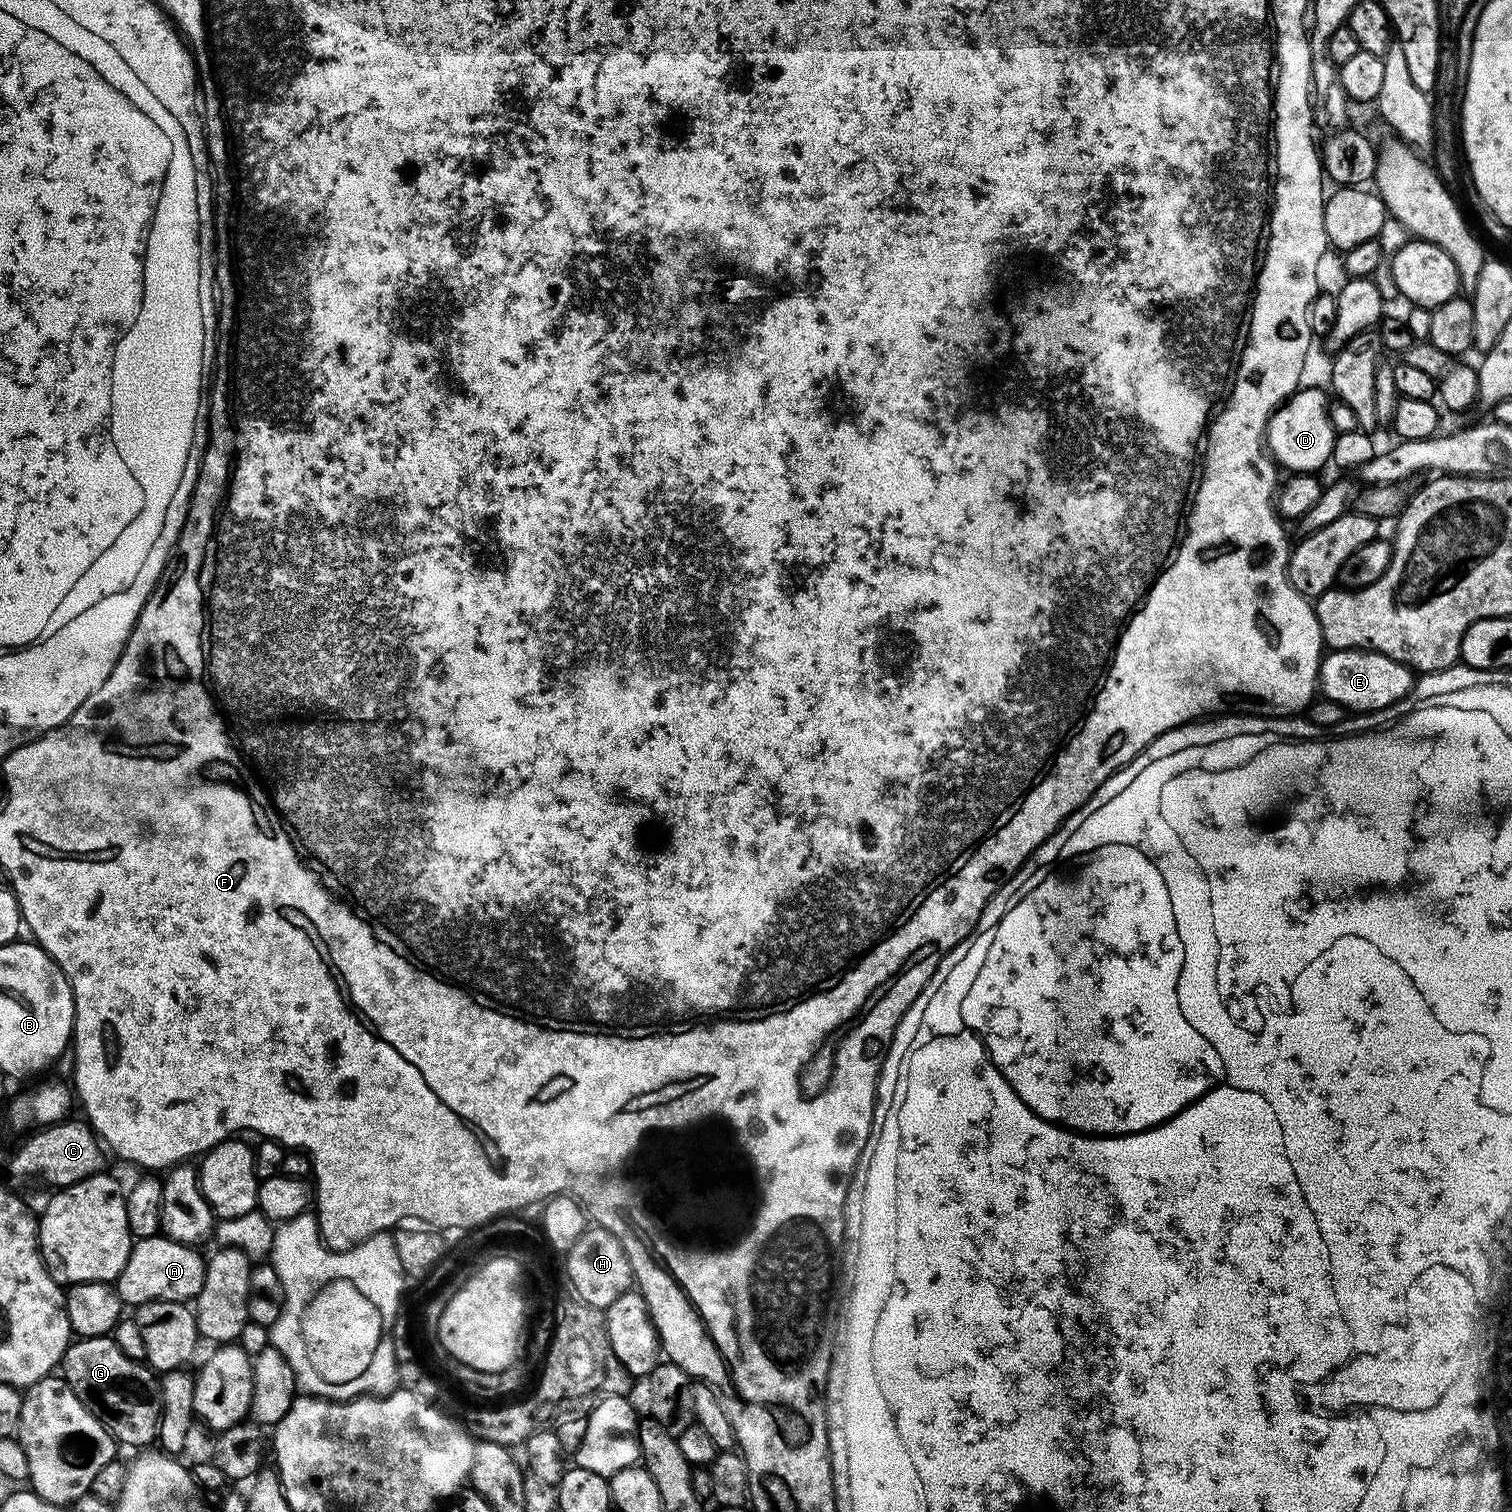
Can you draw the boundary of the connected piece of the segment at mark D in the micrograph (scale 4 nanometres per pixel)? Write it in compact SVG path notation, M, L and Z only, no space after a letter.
M1301 387L1292 393L1279 408L1273 412L1268 420L1268 430L1266 433L1266 448L1270 453L1271 459L1275 461L1281 469L1289 468L1287 471L1292 474L1312 474L1325 463L1332 459L1332 447L1338 435L1332 427L1329 416L1330 400L1324 397L1324 392L1320 388Z

